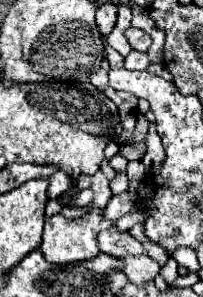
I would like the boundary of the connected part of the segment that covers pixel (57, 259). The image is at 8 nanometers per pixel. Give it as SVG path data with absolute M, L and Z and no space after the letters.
M90 207L82 217L76 217L76 219L66 219L64 215L54 215L54 217L48 217L46 223L44 223L44 235L42 235L42 245L40 245L40 251L44 253L46 261L55 265L78 263L78 261L88 261L88 259L94 259L100 249L98 249L98 241L96 241L96 235L108 227L118 227L118 229L130 229L132 225L136 225L140 219L144 219L144 211L142 209L132 209L130 213L122 215L120 219L116 221L108 221L104 219L104 209L96 209L96 207Z

